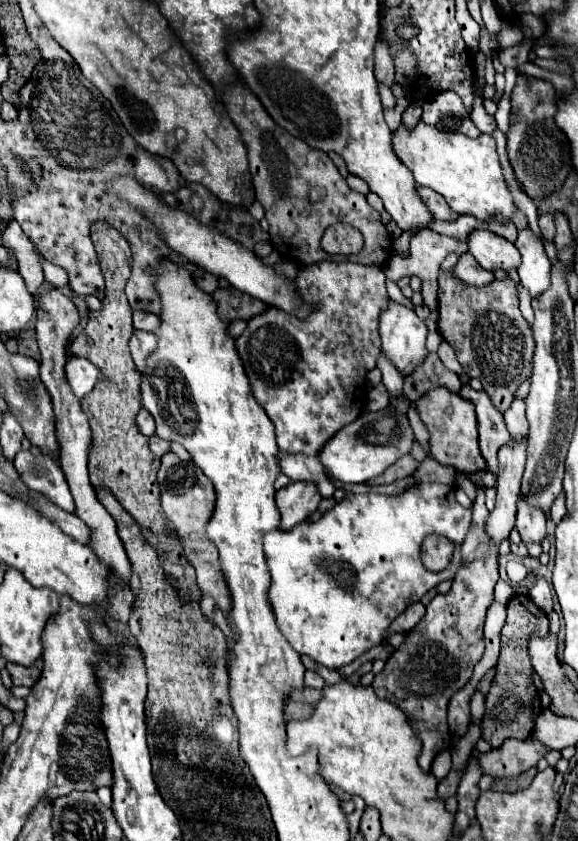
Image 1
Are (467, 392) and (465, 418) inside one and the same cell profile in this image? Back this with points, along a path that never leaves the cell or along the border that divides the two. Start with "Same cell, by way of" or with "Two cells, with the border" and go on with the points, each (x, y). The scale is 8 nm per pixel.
Two cells, with the border (459, 393), (459, 396), (466, 398), (468, 401), (471, 401), (475, 405), (476, 417), (478, 422), (478, 443), (484, 461), (486, 461), (486, 470)

